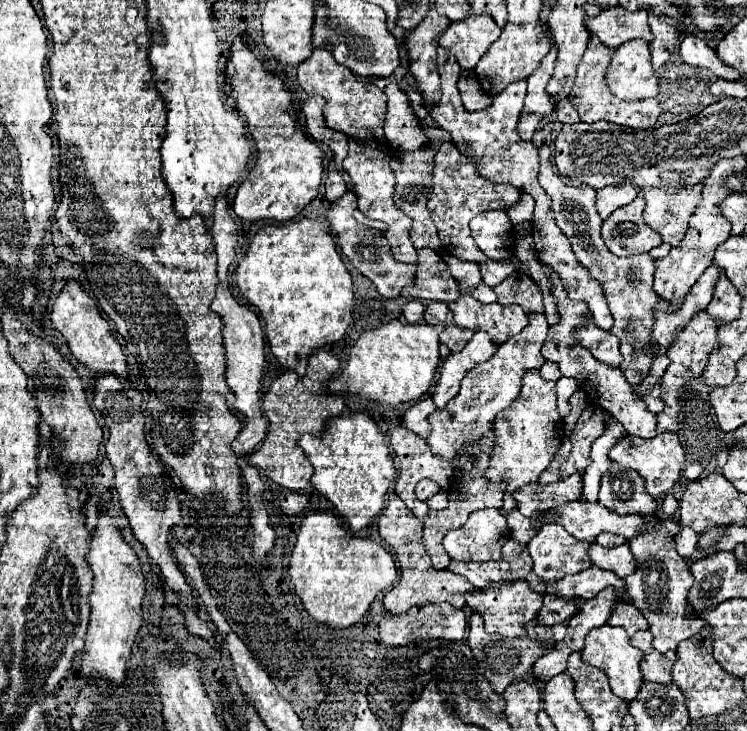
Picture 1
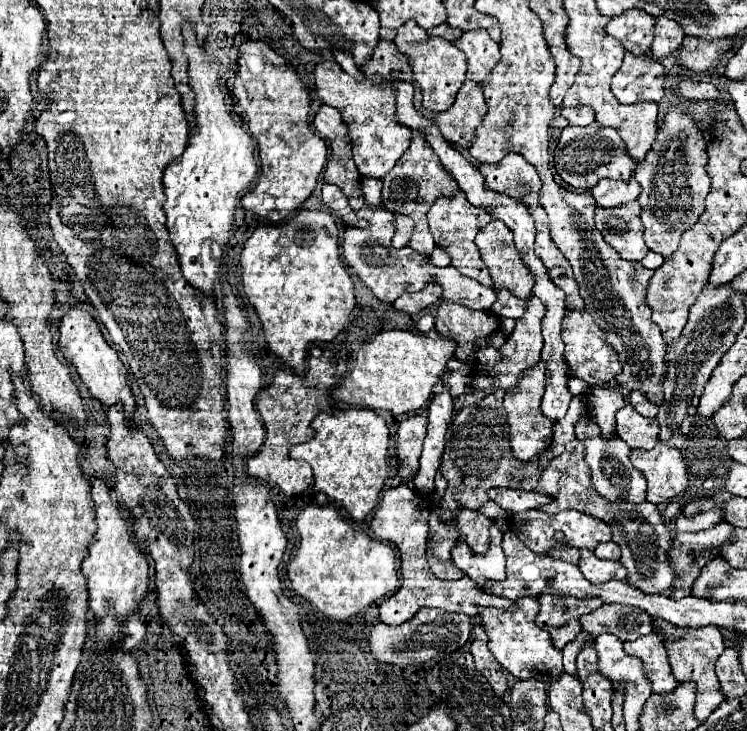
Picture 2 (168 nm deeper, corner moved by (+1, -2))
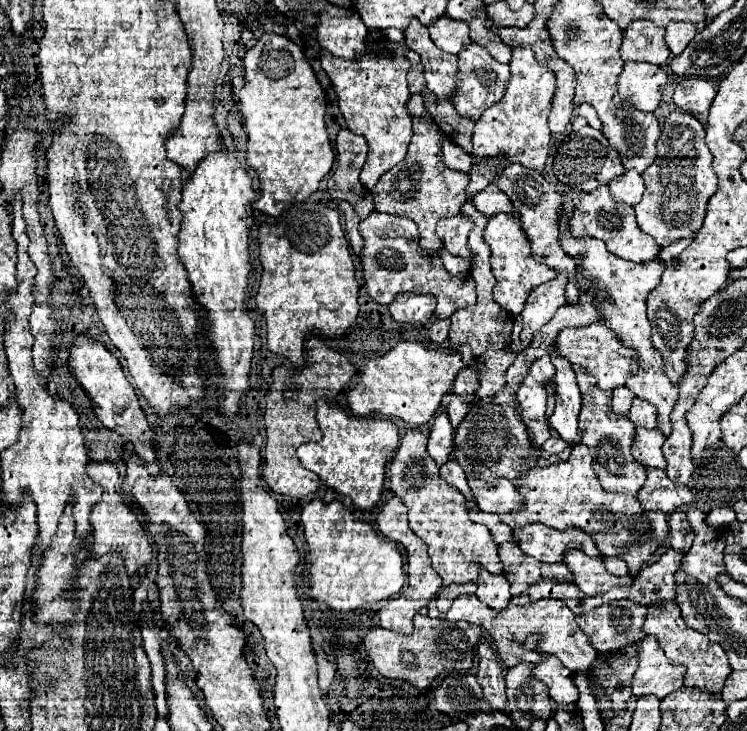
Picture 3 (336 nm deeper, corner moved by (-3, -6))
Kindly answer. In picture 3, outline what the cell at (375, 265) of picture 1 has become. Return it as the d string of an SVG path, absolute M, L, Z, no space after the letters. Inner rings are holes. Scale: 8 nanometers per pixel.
M376 210L372 213L375 214L371 214L359 224L359 231L364 240L364 251L360 259L368 295L376 303L388 305L402 291L430 293L434 297L440 297L440 319L452 317L452 313L462 307L476 305L476 287L472 275L450 275L444 269L438 251L422 249L418 245L418 225L414 221Z

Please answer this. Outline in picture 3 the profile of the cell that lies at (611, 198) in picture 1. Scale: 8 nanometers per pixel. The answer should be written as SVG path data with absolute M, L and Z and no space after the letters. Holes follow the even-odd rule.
M636 169L626 171L624 175L612 179L608 185L612 197L618 197L618 201L624 201L628 205L636 205L644 195L644 181Z

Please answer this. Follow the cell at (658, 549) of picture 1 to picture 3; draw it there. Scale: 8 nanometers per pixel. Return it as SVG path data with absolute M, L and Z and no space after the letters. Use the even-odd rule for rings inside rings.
M576 445L566 463L554 463L548 467L536 467L516 479L516 489L524 497L524 507L500 515L500 521L512 529L528 523L544 523L554 529L576 527L592 535L602 557L620 557L628 563L632 577L648 561L654 559L656 551L668 539L668 521L660 511L644 511L632 495L624 495L624 509L610 509L614 495L606 493L600 485L598 475L592 469L592 455L584 445Z

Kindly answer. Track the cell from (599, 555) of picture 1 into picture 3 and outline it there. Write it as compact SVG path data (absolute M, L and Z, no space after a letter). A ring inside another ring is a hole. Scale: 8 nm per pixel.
M568 549L564 553L564 563L574 575L576 587L588 597L596 597L610 591L612 587L624 585L620 577L612 577L612 573L606 571L604 561L600 557L592 559L586 553L580 553L580 549Z

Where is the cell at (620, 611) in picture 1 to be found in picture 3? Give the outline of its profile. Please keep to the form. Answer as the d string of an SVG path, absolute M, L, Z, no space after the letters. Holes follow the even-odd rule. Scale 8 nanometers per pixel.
M610 601L592 609L590 613L578 615L576 623L592 639L594 649L606 653L610 649L620 649L628 643L642 641L644 617L644 605L630 601Z

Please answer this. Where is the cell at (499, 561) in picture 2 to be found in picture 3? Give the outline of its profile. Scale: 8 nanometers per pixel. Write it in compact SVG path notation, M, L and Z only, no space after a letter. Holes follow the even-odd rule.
M486 569L480 571L476 597L478 597L482 603L486 603L490 609L496 609L496 611L506 609L508 601L512 599L512 595L510 595L510 585L508 585L508 581L504 579L504 575L492 575L492 573L488 573Z

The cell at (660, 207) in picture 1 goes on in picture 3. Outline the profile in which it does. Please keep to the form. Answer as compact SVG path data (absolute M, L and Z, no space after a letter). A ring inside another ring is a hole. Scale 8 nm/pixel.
M676 111L668 115L658 141L658 153L668 155L656 157L656 161L642 173L646 193L632 209L636 213L638 227L652 235L660 247L666 247L676 239L690 237L700 231L706 215L706 203L716 193L718 181L712 171L712 153L704 141L704 127L690 113Z

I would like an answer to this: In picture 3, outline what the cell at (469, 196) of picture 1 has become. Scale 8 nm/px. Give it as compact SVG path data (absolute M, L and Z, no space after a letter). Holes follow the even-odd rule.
M462 213L456 217L446 217L438 223L436 233L442 239L444 247L458 257L464 257L468 261L472 261L472 253L466 247L468 241L468 231L472 229L472 221L468 217L464 217Z

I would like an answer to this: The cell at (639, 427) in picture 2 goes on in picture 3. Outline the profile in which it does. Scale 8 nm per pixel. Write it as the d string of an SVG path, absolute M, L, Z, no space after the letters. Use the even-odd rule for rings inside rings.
M636 429L636 445L632 445L632 455L642 467L666 469L666 459L662 455L664 435L658 429Z

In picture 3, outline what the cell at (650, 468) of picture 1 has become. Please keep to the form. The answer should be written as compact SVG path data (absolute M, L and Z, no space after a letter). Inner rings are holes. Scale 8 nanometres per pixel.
M646 469L648 479L636 499L640 501L644 511L664 511L672 513L676 509L688 507L692 503L692 493L684 485L676 485L668 479L666 471L662 469Z

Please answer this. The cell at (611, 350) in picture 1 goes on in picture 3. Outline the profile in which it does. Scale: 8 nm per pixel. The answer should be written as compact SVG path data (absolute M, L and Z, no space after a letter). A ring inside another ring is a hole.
M604 323L564 329L564 331L560 331L554 345L562 357L566 357L570 363L582 365L590 375L594 375L600 389L622 387L626 383L626 379L638 371L636 353L630 347L624 347L624 343L616 337L616 333L612 329L608 329Z

